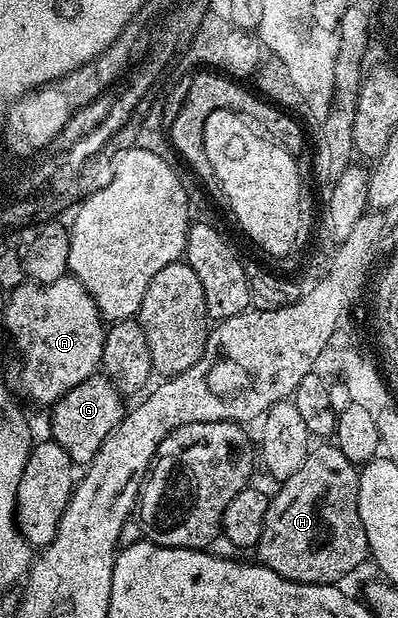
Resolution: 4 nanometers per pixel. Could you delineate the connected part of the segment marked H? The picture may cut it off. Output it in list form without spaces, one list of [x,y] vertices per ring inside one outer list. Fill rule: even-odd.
[[[319,443],[310,448],[300,470],[303,477],[309,475],[311,479],[321,479],[325,487],[321,485],[309,487],[309,491],[295,491],[293,475],[278,486],[279,491],[269,500],[262,543],[255,549],[256,560],[295,582],[338,584],[370,554],[358,509],[360,472],[333,443]]]

